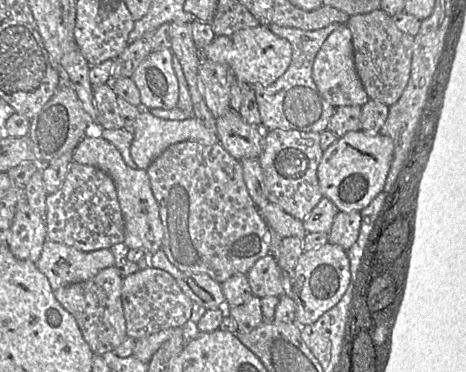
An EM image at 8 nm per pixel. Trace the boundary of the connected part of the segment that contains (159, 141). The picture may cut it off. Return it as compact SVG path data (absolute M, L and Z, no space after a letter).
M142 109L142 113L136 121L133 134L134 139L131 144L130 154L138 169L141 170L147 170L151 163L173 144L185 141L196 141L203 145L219 143L216 131L209 129L202 121L196 118L186 120L165 120L154 116L146 109Z

